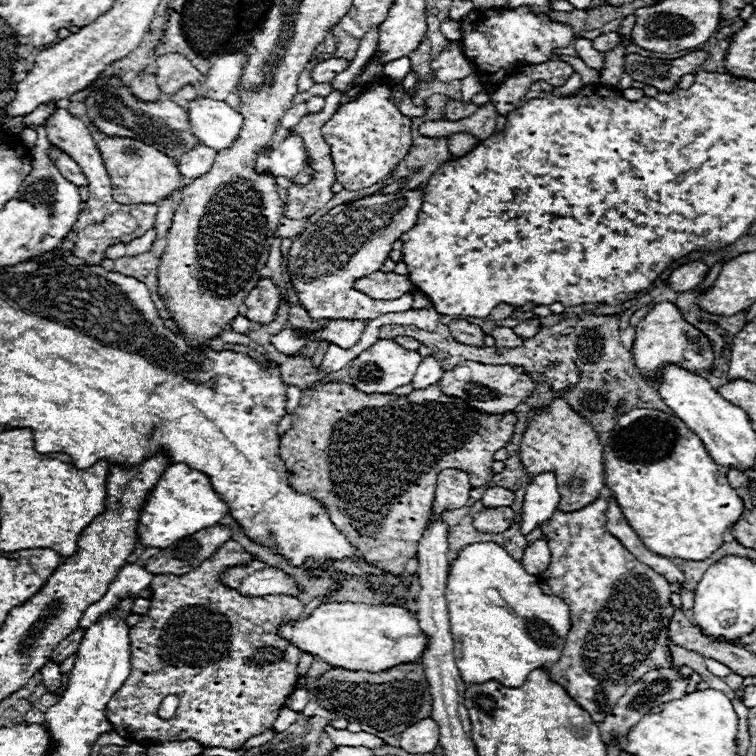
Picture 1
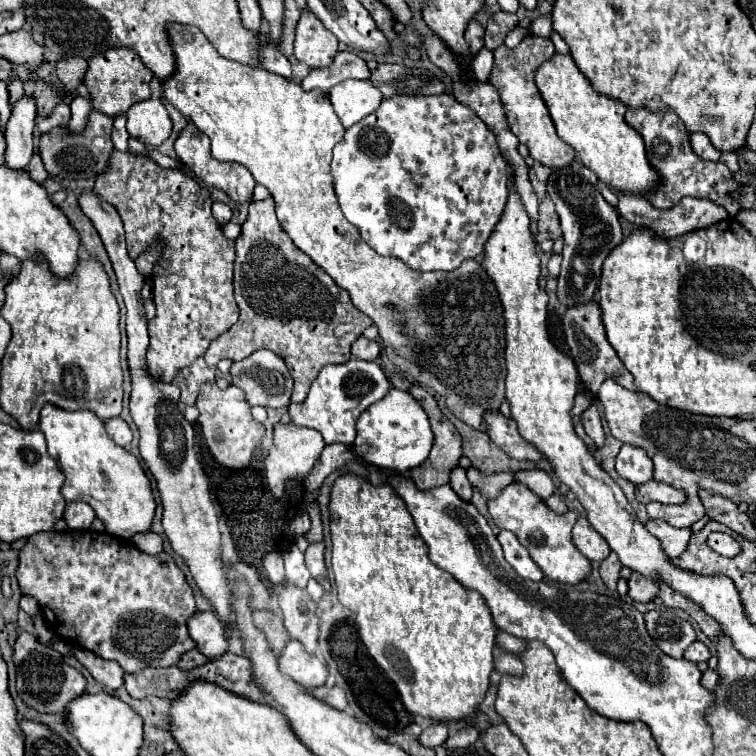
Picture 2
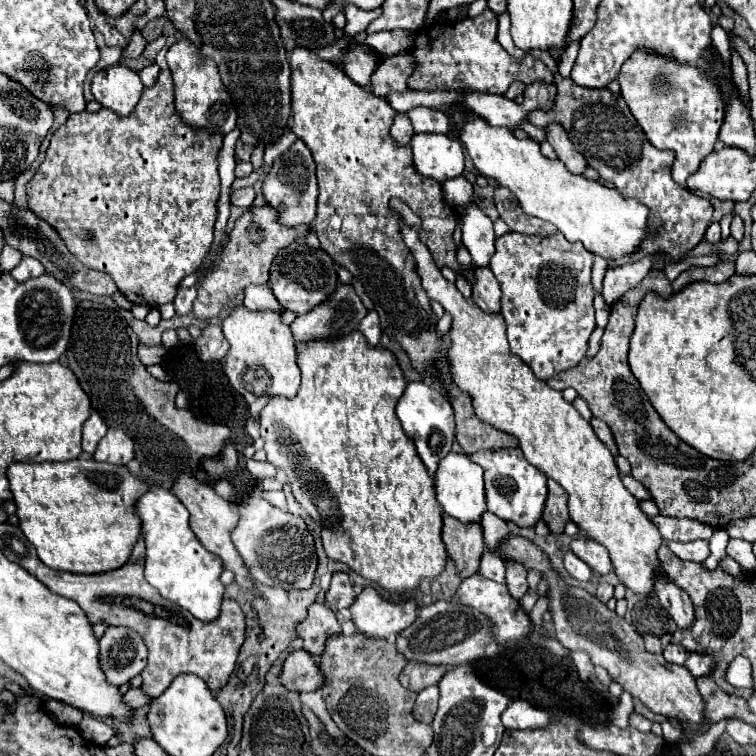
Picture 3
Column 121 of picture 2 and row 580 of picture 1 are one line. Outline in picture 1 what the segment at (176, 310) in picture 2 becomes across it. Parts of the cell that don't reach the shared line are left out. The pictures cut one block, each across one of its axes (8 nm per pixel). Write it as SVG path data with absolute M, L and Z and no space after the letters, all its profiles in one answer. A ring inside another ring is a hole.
M230 540L188 574L156 574L152 578L150 610L136 626L130 628L130 676L116 696L112 696L112 700L106 704L106 718L112 722L116 734L130 742L148 738L152 744L194 738L204 748L224 746L234 750L248 738L272 728L280 708L296 686L296 668L302 654L296 646L280 638L276 628L286 620L300 618L304 605L288 595L266 595L260 598L240 596L236 590L230 590L218 582L218 574L226 566L248 560L250 554L238 542ZM168 694L178 696L180 704L174 718L162 720L158 716L158 706Z

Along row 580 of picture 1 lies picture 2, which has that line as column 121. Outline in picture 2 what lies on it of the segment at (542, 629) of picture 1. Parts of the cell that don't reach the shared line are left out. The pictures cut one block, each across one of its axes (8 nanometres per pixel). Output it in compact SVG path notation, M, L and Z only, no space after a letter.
M46 404L40 412L40 430L46 436L48 452L56 458L58 468L66 476L66 484L62 486L66 500L88 502L96 518L106 524L106 532L116 538L130 540L136 534L150 532L156 512L150 480L140 460L110 440L104 422L96 414L88 410L66 412Z

